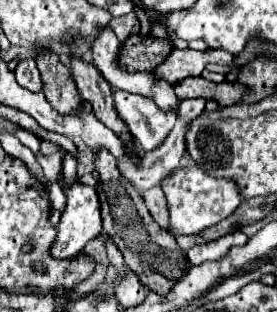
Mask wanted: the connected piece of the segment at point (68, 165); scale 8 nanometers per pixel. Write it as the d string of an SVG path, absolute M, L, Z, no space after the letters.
M66 155L64 161L62 161L62 173L64 173L64 179L68 185L72 185L72 179L76 179L76 159L72 155Z

